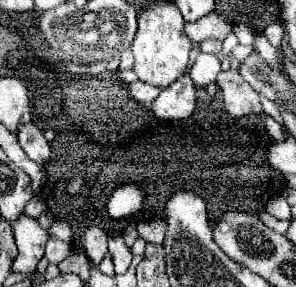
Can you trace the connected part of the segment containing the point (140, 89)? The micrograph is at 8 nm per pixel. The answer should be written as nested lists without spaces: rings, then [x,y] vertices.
[[[142,82],[130,84],[128,90],[130,90],[132,98],[134,98],[136,102],[140,102],[140,104],[150,104],[150,102],[154,102],[156,96],[158,96],[158,92],[160,92],[160,88],[152,88],[150,84],[142,84]]]

